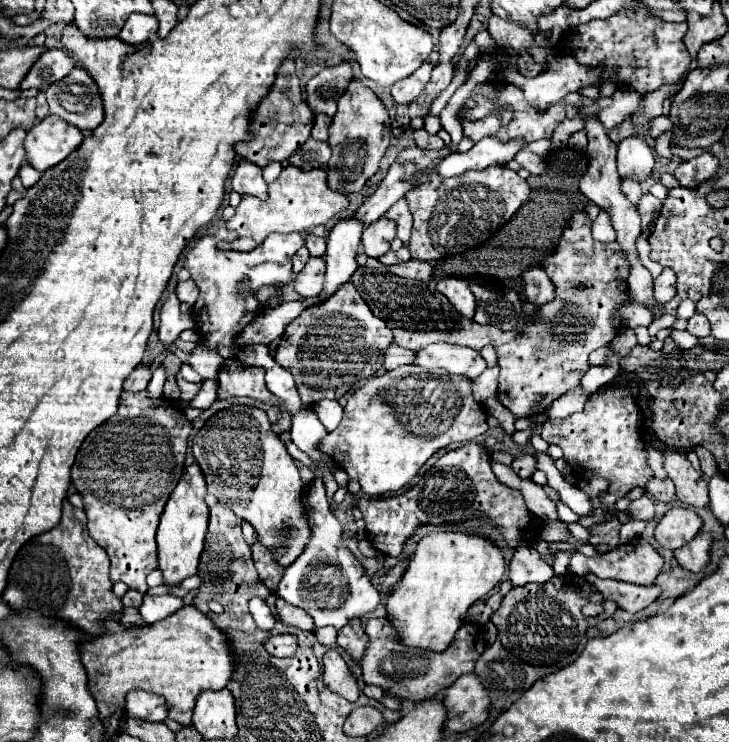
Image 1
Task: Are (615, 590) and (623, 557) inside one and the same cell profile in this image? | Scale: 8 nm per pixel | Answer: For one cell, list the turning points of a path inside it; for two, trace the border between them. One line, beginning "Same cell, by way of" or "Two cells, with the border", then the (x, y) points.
Two cells, with the border (585, 579), (587, 575), (593, 574), (601, 579), (614, 579), (624, 581), (625, 583), (634, 583), (635, 585), (649, 586), (655, 584)

